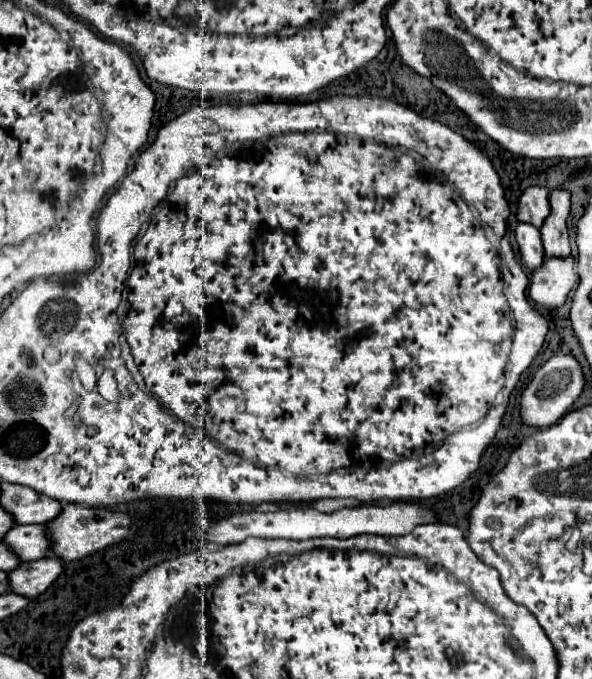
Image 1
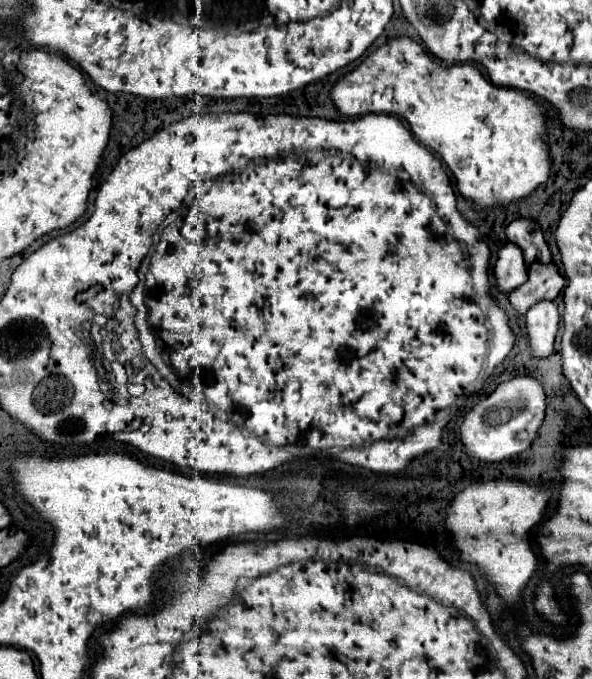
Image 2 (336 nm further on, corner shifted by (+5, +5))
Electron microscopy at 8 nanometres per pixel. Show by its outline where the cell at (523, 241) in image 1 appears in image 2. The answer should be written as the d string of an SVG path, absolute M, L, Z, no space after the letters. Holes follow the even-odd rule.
M506 244L494 264L494 278L500 292L510 294L528 280L528 268L524 268L524 258L516 244Z

